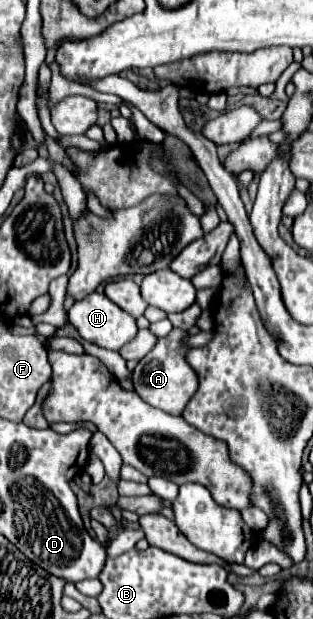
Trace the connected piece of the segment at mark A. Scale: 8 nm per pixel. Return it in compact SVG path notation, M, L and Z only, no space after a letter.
M173 328L171 334L159 338L157 346L143 360L139 360L133 370L133 390L147 404L161 408L167 414L181 414L199 388L199 376L195 376L195 370L191 370L191 364L187 362L187 350L191 350L191 346L185 344L185 338L189 338L187 330Z

